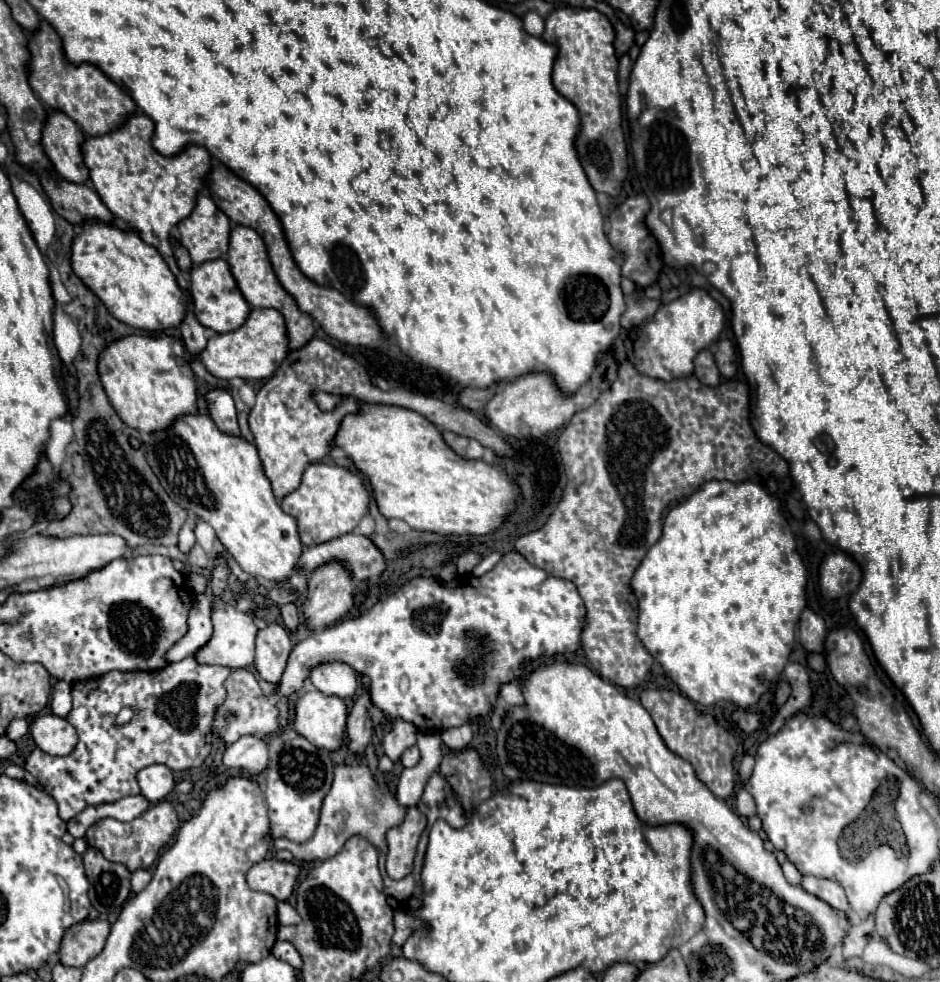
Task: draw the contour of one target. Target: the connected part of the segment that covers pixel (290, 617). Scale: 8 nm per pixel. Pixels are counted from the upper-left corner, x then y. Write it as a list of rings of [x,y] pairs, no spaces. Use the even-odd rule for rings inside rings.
[[[286,603],[280,607],[282,611],[282,619],[284,619],[284,627],[288,631],[298,631],[298,609],[292,603]]]

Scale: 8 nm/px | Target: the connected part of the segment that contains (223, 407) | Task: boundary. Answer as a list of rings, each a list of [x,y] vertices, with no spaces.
[[[214,389],[208,393],[208,405],[210,405],[210,417],[216,423],[220,431],[226,435],[236,435],[240,437],[238,421],[236,421],[236,409],[234,409],[234,399],[230,393]]]

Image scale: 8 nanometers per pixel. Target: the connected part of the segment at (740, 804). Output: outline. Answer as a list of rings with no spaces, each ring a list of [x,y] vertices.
[[[740,789],[736,795],[736,809],[742,817],[752,817],[756,813],[756,803],[752,799],[752,795],[748,795],[746,789]]]

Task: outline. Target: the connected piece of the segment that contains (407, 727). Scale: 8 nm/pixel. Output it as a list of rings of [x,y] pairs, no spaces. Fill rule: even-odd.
[[[402,719],[394,721],[392,723],[392,731],[384,737],[384,753],[392,759],[392,761],[398,761],[400,755],[416,745],[416,733],[418,729],[412,725],[412,723],[406,723]]]

